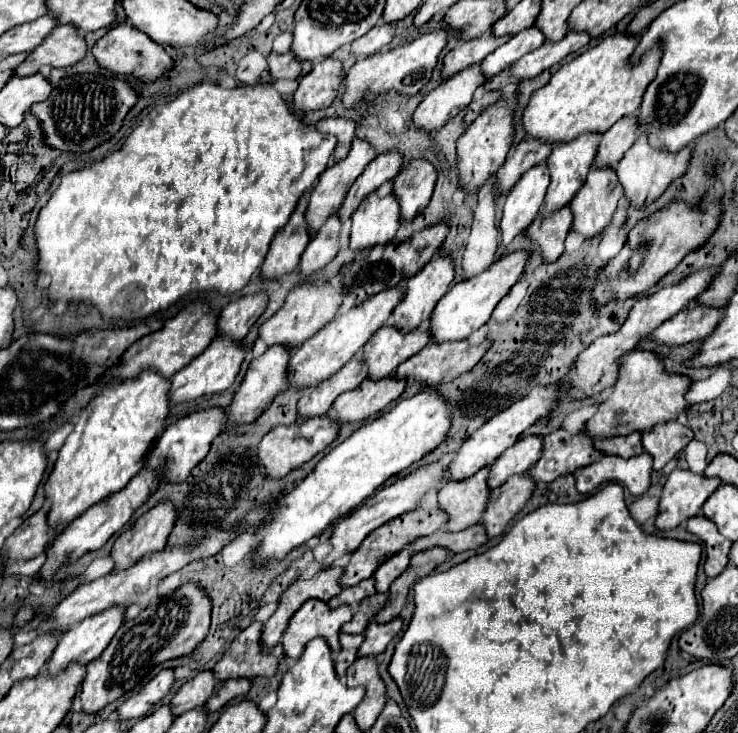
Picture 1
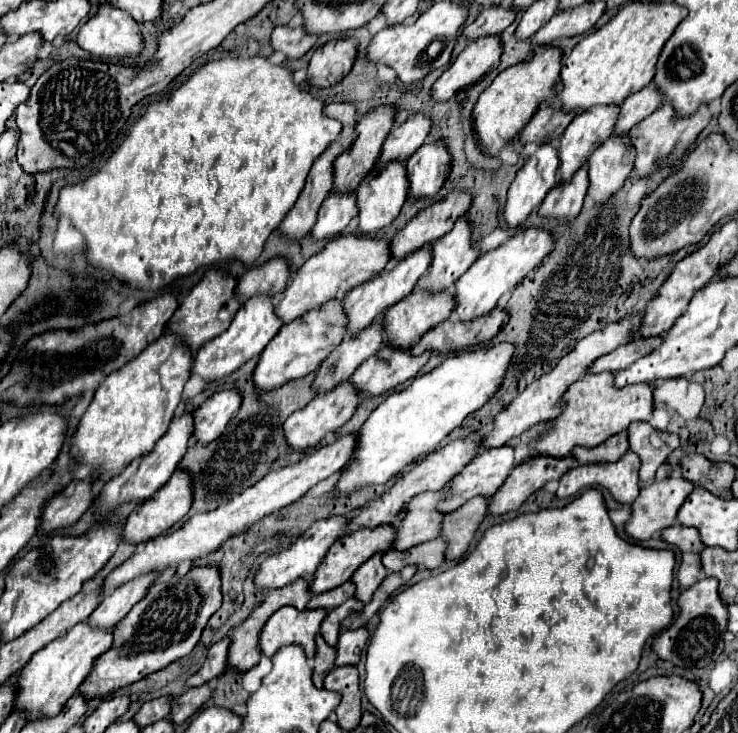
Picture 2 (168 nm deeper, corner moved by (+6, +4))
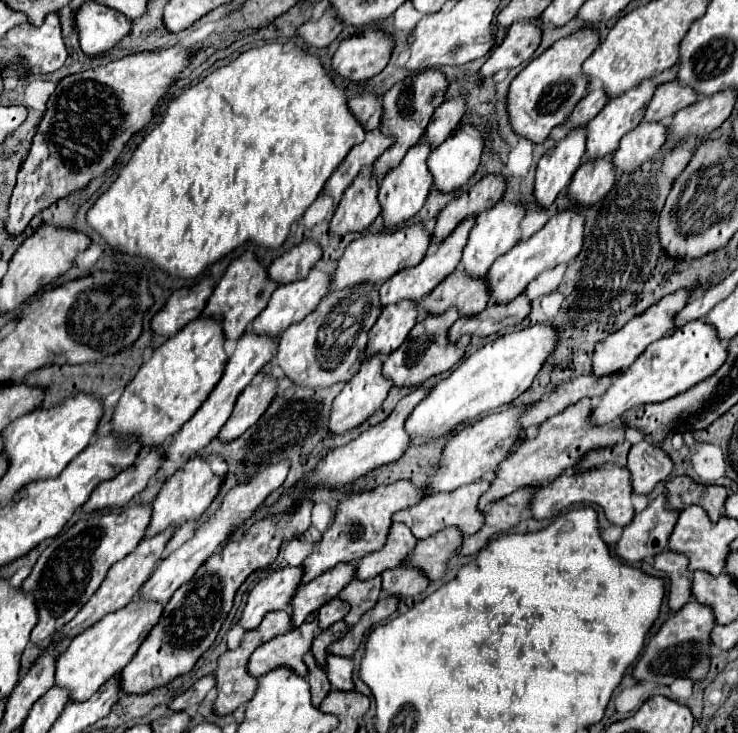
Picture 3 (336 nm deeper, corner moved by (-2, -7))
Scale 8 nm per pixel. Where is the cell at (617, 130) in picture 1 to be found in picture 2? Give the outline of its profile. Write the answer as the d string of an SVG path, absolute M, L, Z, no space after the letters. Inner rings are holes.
M653 84L631 94L629 98L625 98L621 104L619 118L617 118L617 124L613 128L613 134L625 136L635 124L639 124L643 118L647 118L653 110L657 110L661 106L661 102L663 102L663 98L655 90Z

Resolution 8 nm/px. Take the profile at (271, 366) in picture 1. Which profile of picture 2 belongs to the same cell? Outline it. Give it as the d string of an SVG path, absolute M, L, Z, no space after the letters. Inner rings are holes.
M341 298L331 300L319 310L311 310L303 314L299 320L285 324L273 340L263 348L259 362L253 370L253 384L257 388L279 388L281 384L311 374L317 364L329 356L329 352L343 340L345 336L345 318L341 310Z

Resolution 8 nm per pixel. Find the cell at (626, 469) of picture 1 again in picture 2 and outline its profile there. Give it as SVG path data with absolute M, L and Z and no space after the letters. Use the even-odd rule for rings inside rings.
M627 452L617 462L605 464L585 464L571 468L559 482L557 496L567 498L583 490L585 486L605 486L623 504L635 502L639 496L639 468L641 458L635 452Z

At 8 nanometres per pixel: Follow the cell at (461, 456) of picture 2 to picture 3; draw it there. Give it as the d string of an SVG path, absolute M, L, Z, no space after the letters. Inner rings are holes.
M397 481L393 485L379 485L371 491L361 491L343 499L335 509L333 525L323 533L319 545L303 561L301 583L309 583L323 571L329 571L331 567L335 567L337 563L353 563L361 559L363 555L381 549L385 545L393 513L413 507L423 497L425 493L421 493L421 487L413 485L411 481Z

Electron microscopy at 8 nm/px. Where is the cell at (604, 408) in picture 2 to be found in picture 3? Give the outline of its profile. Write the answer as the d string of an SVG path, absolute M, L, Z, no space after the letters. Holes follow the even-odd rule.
M581 399L579 403L563 409L561 413L549 417L537 431L535 437L527 437L521 441L521 445L497 467L495 479L491 481L491 489L487 489L481 499L479 499L479 511L483 511L489 503L507 497L509 493L521 489L521 487L531 487L531 485L545 485L553 481L557 475L561 475L565 469L577 465L577 461L591 449L597 447L607 447L613 443L623 441L625 427L607 427L607 425L593 425L589 421L591 415L591 401Z

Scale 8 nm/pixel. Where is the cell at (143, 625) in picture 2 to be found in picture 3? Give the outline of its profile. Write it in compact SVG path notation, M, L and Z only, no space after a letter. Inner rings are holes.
M303 499L301 505L287 515L287 519L275 521L267 517L267 519L255 521L243 535L229 539L217 551L217 555L211 555L205 561L205 565L193 575L193 579L173 593L173 597L165 605L165 611L159 623L153 627L149 637L141 643L139 651L135 653L135 659L123 669L121 695L143 695L143 693L149 693L151 689L157 689L169 683L177 675L189 673L195 661L213 645L215 635L219 633L227 613L231 611L233 597L239 585L255 569L271 565L283 541L291 539L293 535L305 533L311 527L311 509L313 509L313 501Z

